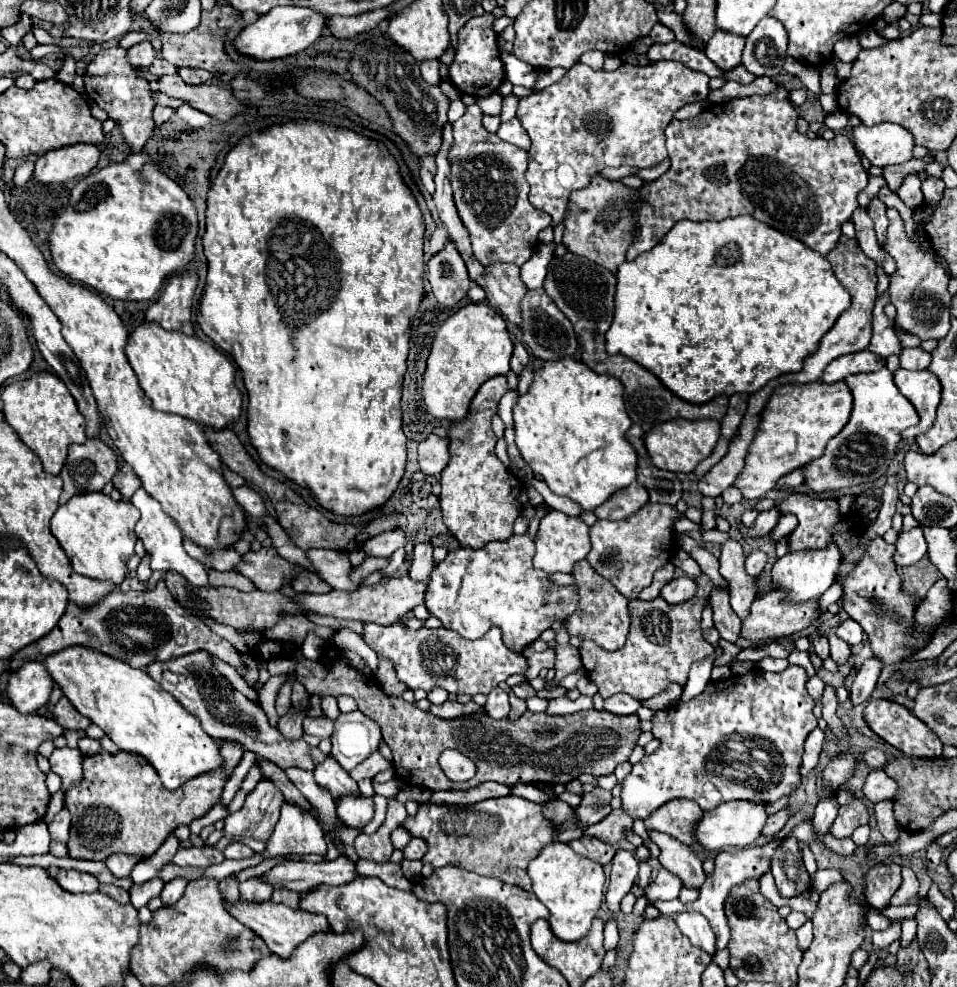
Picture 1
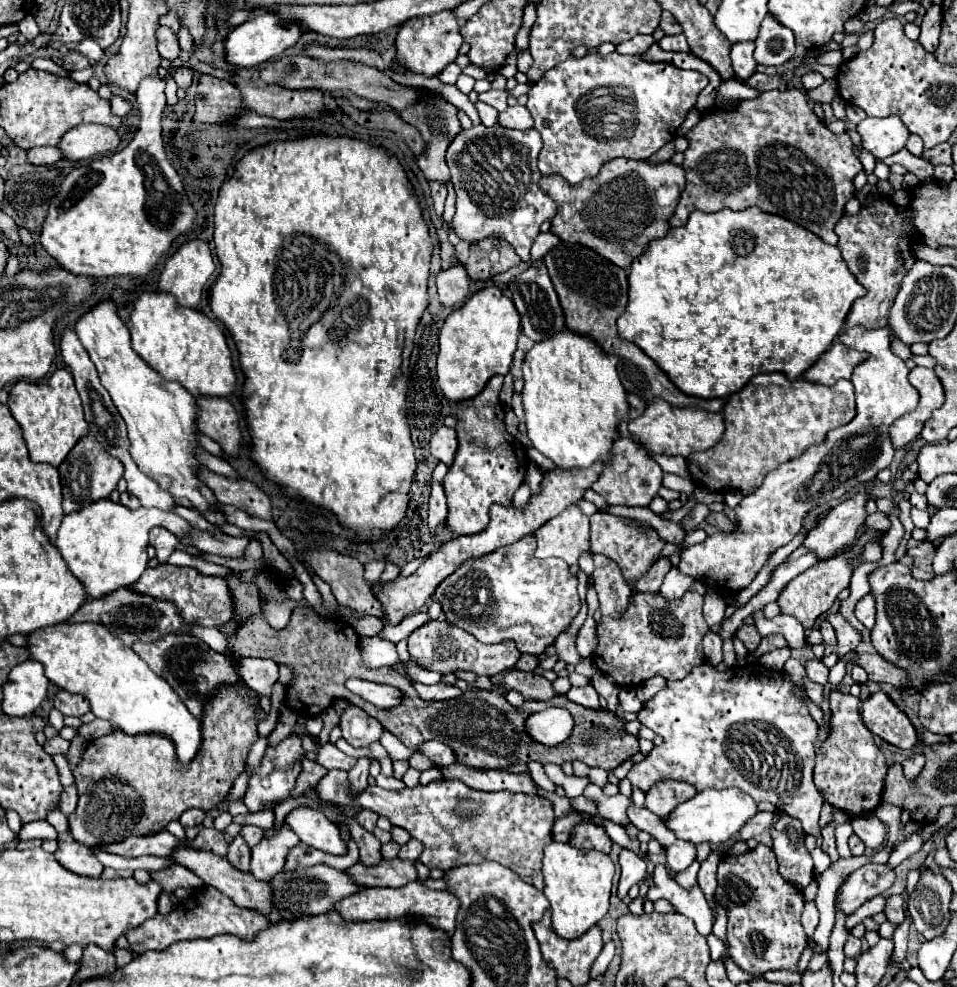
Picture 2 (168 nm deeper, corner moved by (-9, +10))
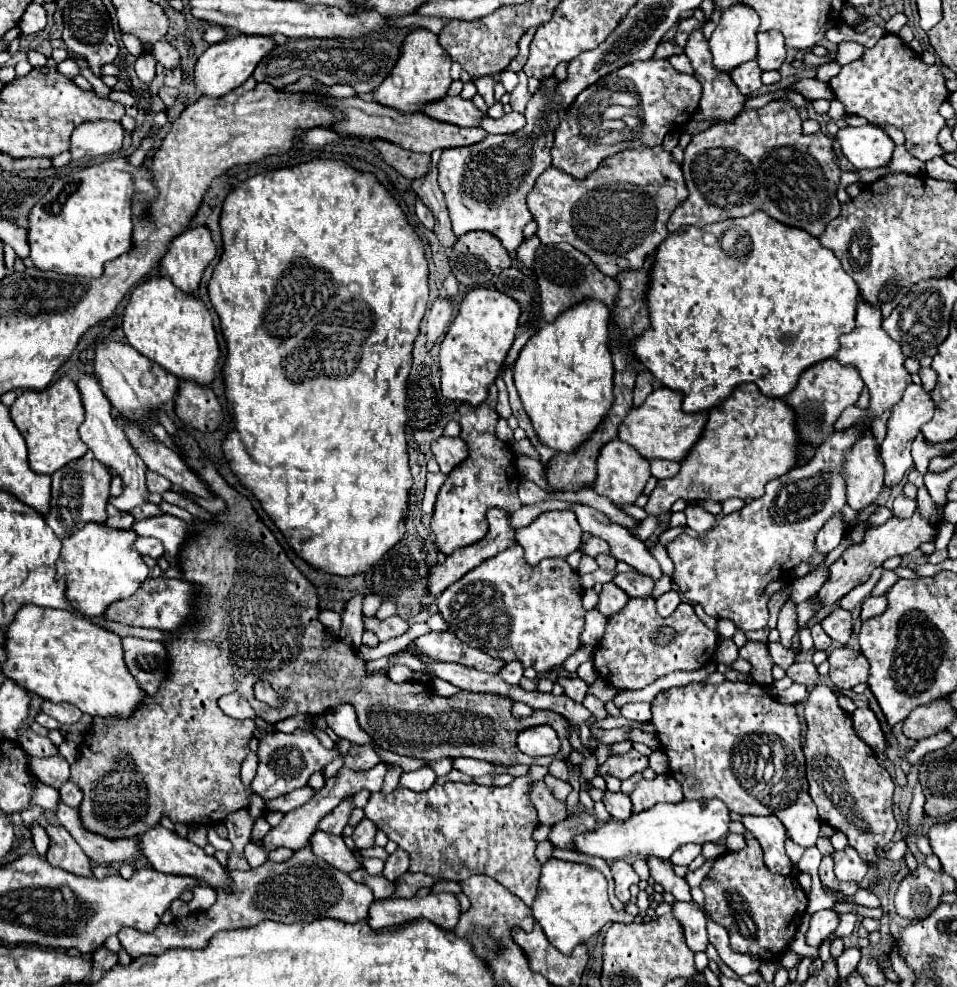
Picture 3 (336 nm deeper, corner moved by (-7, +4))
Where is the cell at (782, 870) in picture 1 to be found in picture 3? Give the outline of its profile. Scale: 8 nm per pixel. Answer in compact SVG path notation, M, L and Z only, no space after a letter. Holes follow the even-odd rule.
M767 815L767 817L743 817L741 823L753 833L753 837L761 843L763 847L763 855L765 855L765 865L779 875L785 877L793 877L793 863L785 853L785 841L789 839L787 829L783 827L783 823L775 817L775 815Z

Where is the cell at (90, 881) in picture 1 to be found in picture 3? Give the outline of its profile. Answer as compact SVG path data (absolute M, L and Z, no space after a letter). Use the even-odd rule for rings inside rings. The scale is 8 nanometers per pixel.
M47 825L47 833L51 837L51 845L47 851L47 861L51 865L81 877L93 877L91 859L85 855L79 843L75 843L71 833L63 825Z

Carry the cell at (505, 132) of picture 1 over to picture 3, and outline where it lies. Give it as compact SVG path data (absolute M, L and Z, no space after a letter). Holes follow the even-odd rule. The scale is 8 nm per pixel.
M507 113L501 119L491 119L491 117L483 117L479 121L479 127L485 129L487 133L515 133L519 129L525 127L525 115L521 113Z

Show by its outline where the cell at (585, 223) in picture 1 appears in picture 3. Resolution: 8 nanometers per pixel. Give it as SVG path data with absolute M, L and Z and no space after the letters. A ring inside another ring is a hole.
M639 147L625 149L617 155L603 159L599 169L591 173L585 181L571 179L563 175L563 171L549 167L535 183L531 193L527 195L529 211L537 221L537 237L545 245L555 243L571 243L575 249L583 251L597 267L609 277L617 277L623 271L637 271L643 267L647 257L659 247L659 243L669 235L667 221L675 207L687 197L687 187L683 181L683 173L679 163L673 161L671 153L661 147Z

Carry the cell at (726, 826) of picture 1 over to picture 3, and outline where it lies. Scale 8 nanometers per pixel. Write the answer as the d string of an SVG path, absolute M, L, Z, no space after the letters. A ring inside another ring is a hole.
M701 799L701 801L679 801L679 803L659 803L639 815L631 815L627 823L605 823L597 825L591 833L579 835L575 847L579 853L597 855L603 859L621 859L625 855L639 857L661 857L669 859L685 843L721 843L729 833L731 815L725 803L719 799Z

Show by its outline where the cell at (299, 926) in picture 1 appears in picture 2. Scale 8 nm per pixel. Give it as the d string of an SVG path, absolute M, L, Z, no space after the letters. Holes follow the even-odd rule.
M177 845L177 849L173 849L173 855L171 859L193 871L197 877L201 877L205 881L205 885L211 885L215 889L219 889L223 895L227 895L229 899L235 901L235 905L239 907L247 907L247 909L255 909L255 911L261 911L261 913L275 913L277 909L273 907L271 903L271 889L265 881L257 881L251 873L241 873L239 869L235 869L233 865L229 865L229 861L225 857L219 857L219 855L213 855L209 851L199 851L199 849L193 849L189 845Z

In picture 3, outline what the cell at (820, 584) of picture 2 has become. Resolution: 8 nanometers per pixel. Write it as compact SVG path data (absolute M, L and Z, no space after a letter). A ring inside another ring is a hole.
M915 513L909 519L899 519L899 517L891 517L885 525L881 527L869 527L863 535L863 543L851 545L847 547L847 551L829 567L829 577L823 583L823 587L817 591L817 595L811 597L811 601L817 601L821 607L831 607L833 603L837 603L843 595L847 595L853 587L865 583L871 575L873 569L881 567L889 557L895 555L907 555L911 551L915 551L921 543L925 541L933 541L937 535L937 523L925 521L919 517L919 513Z

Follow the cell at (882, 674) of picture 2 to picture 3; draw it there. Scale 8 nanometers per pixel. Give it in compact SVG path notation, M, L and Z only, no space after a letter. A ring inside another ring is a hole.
M851 647L835 649L829 655L831 663L831 681L839 689L851 689L859 683L867 683L869 679L869 661L861 651L855 651Z

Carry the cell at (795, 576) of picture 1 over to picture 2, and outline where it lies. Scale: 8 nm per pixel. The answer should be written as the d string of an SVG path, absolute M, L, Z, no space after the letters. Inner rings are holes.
M863 489L849 499L841 501L829 511L829 515L819 521L815 529L809 531L805 547L815 551L821 561L837 555L851 539L855 539L857 529L867 517L865 503L869 499L869 489Z

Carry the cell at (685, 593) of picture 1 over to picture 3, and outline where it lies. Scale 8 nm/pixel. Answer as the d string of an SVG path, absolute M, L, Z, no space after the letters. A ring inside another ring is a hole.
M667 591L665 595L657 597L655 601L657 601L657 611L661 617L669 617L675 611L675 607L681 603L677 591Z

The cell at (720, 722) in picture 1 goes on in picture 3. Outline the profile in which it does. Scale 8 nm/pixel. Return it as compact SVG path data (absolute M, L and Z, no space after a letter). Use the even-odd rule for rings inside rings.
M723 681L721 685L689 683L685 687L665 689L665 691L661 691L661 693L655 695L655 699L651 703L651 713L653 713L653 717L651 717L649 723L653 725L653 731L655 731L655 735L659 739L661 749L665 751L665 755L669 759L669 773L673 775L675 781L679 781L683 785L685 799L707 799L707 797L715 797L715 799L721 799L723 803L727 803L727 807L733 813L739 813L739 815L777 815L783 821L783 825L787 827L789 837L797 845L801 845L801 847L813 847L815 845L815 839L817 839L819 829L821 829L821 821L819 821L815 803L809 797L809 785L807 785L807 779L805 779L805 755L803 755L803 747L801 747L801 721L797 717L795 707L779 703L775 697L771 697L767 693L765 687L761 687L757 683Z

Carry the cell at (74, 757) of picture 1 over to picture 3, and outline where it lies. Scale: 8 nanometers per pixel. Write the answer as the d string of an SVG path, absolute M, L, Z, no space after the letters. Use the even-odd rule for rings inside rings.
M27 731L23 737L19 737L19 743L31 757L53 757L59 753L57 745L49 737L35 735L33 731Z

